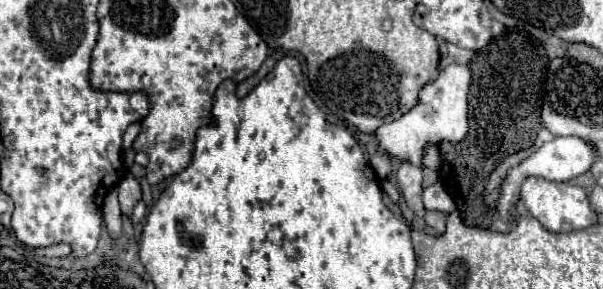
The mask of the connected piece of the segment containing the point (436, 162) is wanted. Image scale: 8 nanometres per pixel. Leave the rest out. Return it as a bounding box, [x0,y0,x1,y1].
[423,145,441,172]

